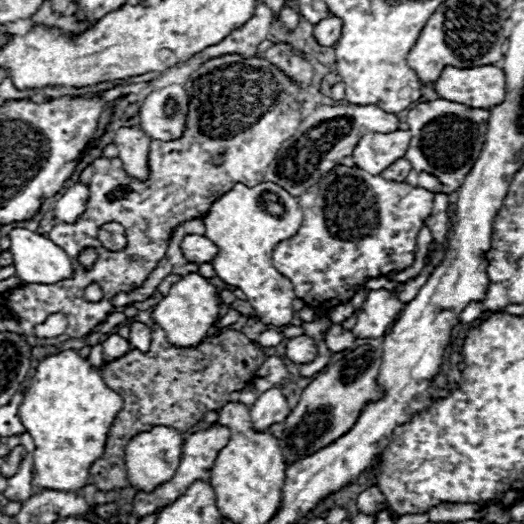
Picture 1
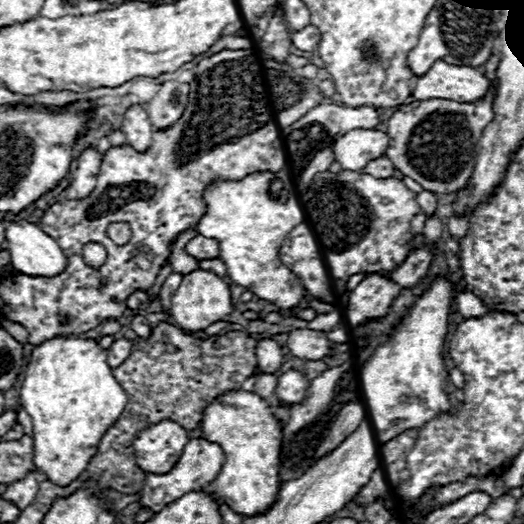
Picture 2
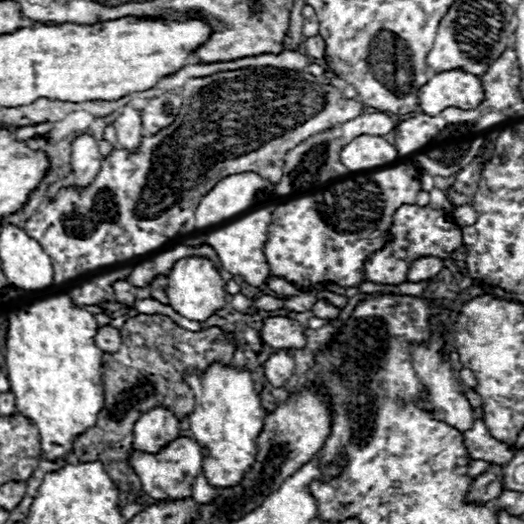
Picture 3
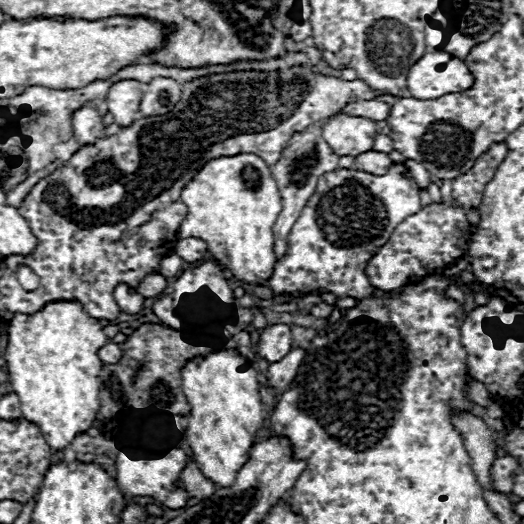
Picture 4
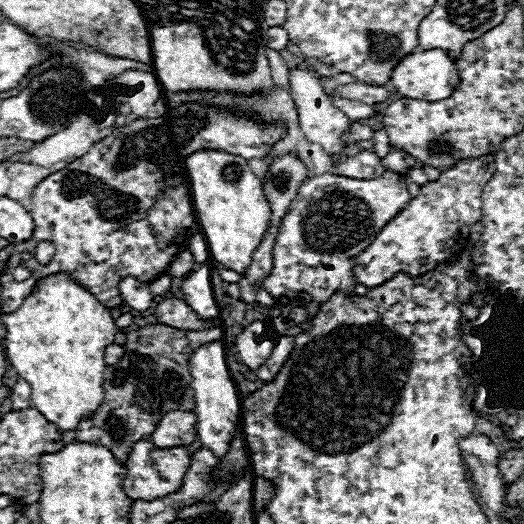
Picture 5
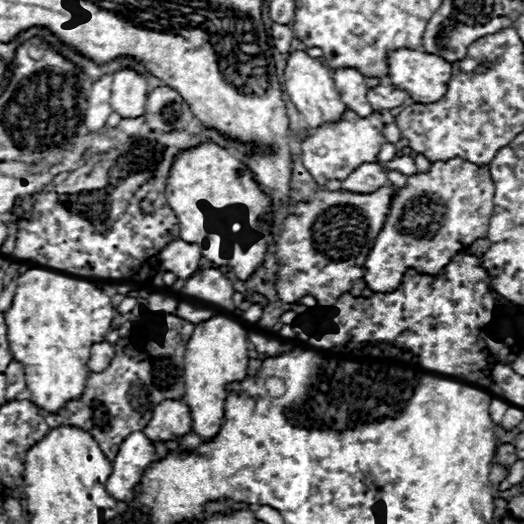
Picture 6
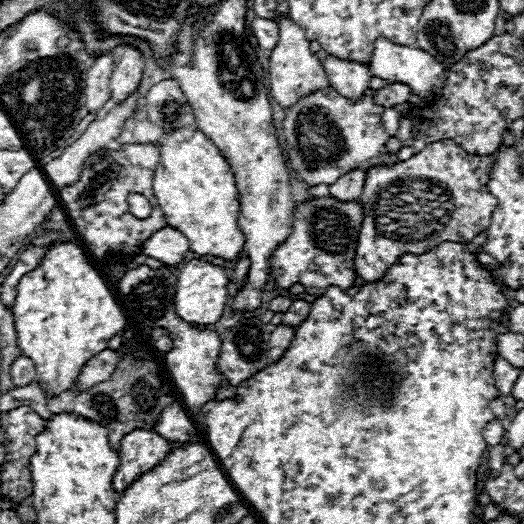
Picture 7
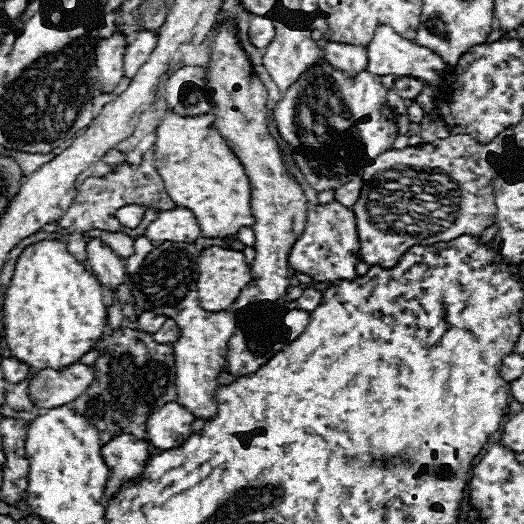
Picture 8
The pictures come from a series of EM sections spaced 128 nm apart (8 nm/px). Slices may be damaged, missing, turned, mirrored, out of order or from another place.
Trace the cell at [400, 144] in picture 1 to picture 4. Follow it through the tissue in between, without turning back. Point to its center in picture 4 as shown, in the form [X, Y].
[349, 136]

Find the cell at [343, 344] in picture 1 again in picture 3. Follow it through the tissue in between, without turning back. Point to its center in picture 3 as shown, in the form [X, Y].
[326, 310]

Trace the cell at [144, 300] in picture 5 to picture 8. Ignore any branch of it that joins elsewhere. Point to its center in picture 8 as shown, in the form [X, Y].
[110, 268]

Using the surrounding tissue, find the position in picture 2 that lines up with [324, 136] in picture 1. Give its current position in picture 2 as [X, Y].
[311, 140]

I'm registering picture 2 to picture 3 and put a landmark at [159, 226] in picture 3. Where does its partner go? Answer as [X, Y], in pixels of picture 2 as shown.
[162, 208]

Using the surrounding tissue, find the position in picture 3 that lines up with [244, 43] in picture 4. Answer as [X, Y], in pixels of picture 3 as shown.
[248, 54]

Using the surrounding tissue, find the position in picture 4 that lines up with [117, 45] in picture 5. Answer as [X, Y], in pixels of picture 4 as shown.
[106, 47]

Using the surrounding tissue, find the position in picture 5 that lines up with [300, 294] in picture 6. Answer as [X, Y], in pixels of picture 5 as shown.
[289, 284]

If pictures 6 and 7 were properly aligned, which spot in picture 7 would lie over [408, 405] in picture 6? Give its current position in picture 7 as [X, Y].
[396, 422]

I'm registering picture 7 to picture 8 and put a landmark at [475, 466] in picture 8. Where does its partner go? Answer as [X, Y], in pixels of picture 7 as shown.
[470, 470]

